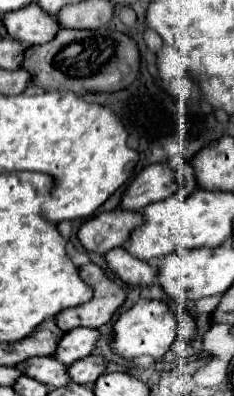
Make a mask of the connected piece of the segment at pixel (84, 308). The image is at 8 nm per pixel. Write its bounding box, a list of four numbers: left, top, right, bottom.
[55,264,127,332]

